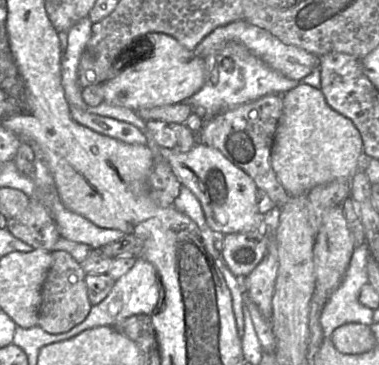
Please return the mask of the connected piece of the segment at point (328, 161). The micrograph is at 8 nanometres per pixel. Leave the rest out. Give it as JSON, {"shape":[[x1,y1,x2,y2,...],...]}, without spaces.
{"shape":[[299,83,283,96,283,108,271,148,271,166,287,193,306,195,313,187,352,177,360,168,361,135,352,121,332,109,321,90]]}

